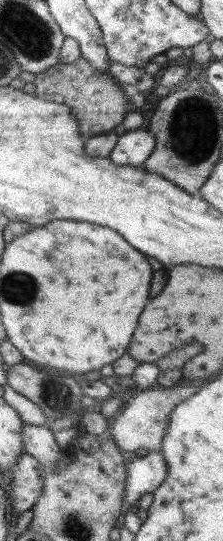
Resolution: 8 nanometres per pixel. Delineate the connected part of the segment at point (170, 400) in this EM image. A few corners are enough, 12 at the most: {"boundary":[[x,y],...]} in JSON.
{"boundary":[[200,387],[127,393],[110,420],[128,452],[161,450],[168,417]]}

